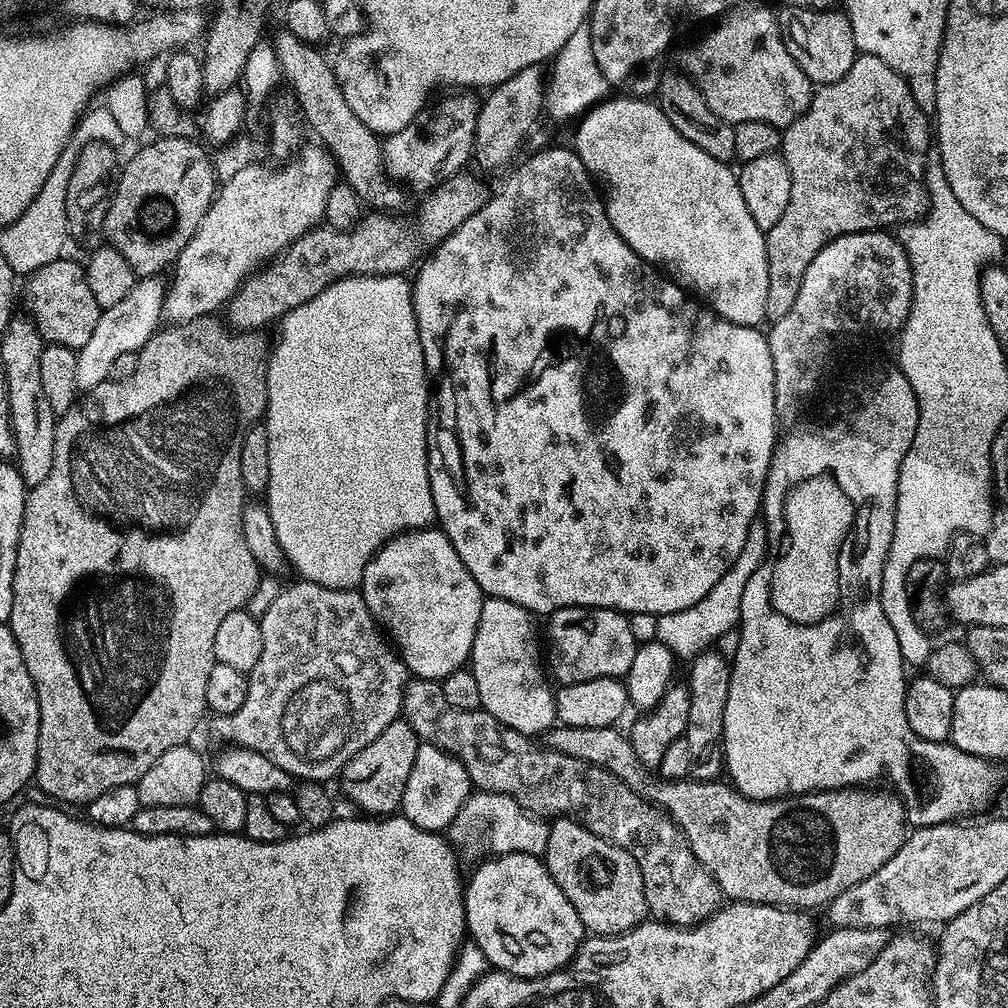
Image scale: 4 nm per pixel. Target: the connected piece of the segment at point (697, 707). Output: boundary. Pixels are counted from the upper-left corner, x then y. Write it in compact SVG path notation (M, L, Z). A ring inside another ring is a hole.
M709 650L700 652L691 657L692 669L688 672L686 687L691 695L690 718L688 728L684 731L683 740L690 746L690 762L693 780L716 780L725 771L724 766L724 711L726 710L726 698L730 694L730 678L732 666L729 657L722 653Z

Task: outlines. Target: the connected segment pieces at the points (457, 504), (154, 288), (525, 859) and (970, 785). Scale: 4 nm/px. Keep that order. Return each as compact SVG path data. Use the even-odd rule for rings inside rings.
M568 147L568 148L548 148L548 149L546 149L546 150L545 150L545 152L540 152L540 153L538 153L538 154L537 154L537 156L532 156L532 157L530 157L530 158L529 158L529 160L528 160L528 161L526 161L526 162L525 162L525 164L524 164L524 165L522 165L522 166L521 166L521 168L520 168L520 169L518 169L518 170L517 170L517 172L516 172L516 173L514 173L514 174L513 174L513 176L512 176L512 177L510 177L510 178L509 178L509 180L508 180L508 185L506 185L506 186L505 186L505 188L504 188L504 189L502 189L502 190L501 190L501 192L500 192L500 193L498 193L498 194L497 194L497 196L496 196L496 197L494 197L494 198L493 198L493 200L492 200L492 197L491 197L491 199L489 199L489 200L488 200L488 201L487 201L487 202L485 202L485 203L483 203L483 204L482 204L482 205L481 205L481 207L480 207L480 209L479 209L479 210L478 210L478 211L477 211L477 212L475 212L475 213L474 213L474 214L473 214L473 216L471 216L471 217L470 217L470 218L466 218L466 222L462 222L462 226L458 226L458 230L454 230L454 231L453 231L453 232L452 232L452 233L451 233L451 234L449 234L449 236L447 236L447 238L446 238L446 239L444 239L444 240L442 240L442 241L440 241L440 243L439 243L439 244L437 244L437 245L436 245L436 246L435 246L435 248L434 248L434 251L433 251L433 252L432 252L432 253L434 253L434 254L433 254L433 256L432 256L432 257L430 257L430 258L429 258L429 260L428 260L428 261L426 261L426 262L425 262L425 264L424 264L424 265L422 265L422 264L423 264L423 263L421 263L421 264L420 264L420 265L419 265L419 268L420 268L420 267L421 267L421 268L420 268L420 273L418 273L418 274L417 274L417 276L416 276L416 280L415 280L415 279L413 279L413 280L412 280L412 281L411 281L411 285L412 285L412 305L413 305L413 306L414 306L414 314L415 314L415 315L416 315L416 321L417 321L417 322L418 322L418 328L419 328L419 334L420 334L420 341L421 341L421 342L422 342L422 350L423 350L423 351L424 351L424 365L425 365L425 366L426 366L426 367L427 367L427 368L428 368L428 375L429 375L429 377L431 377L431 379L432 379L432 380L433 380L433 381L434 381L434 391L433 391L433 392L432 392L432 393L431 393L431 396L430 396L430 427L429 427L429 430L428 430L428 473L429 473L429 474L430 474L430 490L431 490L431 491L432 491L432 493L433 493L433 494L434 494L434 510L435 510L435 511L436 511L436 520L437 520L437 521L438 521L438 524L439 524L439 527L440 527L440 528L441 528L441 529L442 529L442 530L443 530L443 531L444 531L444 533L446 533L446 534L447 534L447 536L448 536L448 537L449 537L449 538L450 538L450 542L451 542L451 543L452 543L452 545L453 545L453 546L454 546L454 550L458 550L458 558L462 558L462 562L463 562L463 563L464 563L464 565L465 565L465 566L466 566L466 570L470 570L470 574L471 574L471 575L472 575L472 577L473 577L473 578L474 578L474 582L478 582L478 586L479 586L479 587L480 587L480 589L481 589L481 590L483 590L483 591L484 591L484 595L485 595L485 597L488 597L488 598L502 598L502 599L503 599L503 600L505 600L505 601L506 601L506 602L514 602L514 603L515 603L515 604L517 604L517 605L518 605L518 606L522 606L522 607L523 607L523 608L524 608L524 609L525 609L525 610L526 610L526 611L527 611L527 612L530 612L530 613L533 613L533 614L539 614L539 612L544 612L544 613L543 613L543 614L551 614L551 613L553 613L553 612L556 612L556 611L557 611L557 610L559 610L559 608L614 608L614 609L616 609L616 611L617 611L617 612L622 612L622 613L625 613L625 614L631 614L631 613L634 613L634 612L645 612L645 613L646 613L646 614L654 614L654 615L655 615L655 616L657 616L657 617L658 617L658 618L659 618L659 617L661 617L661 616L668 616L668 615L670 615L670 614L671 614L671 612L681 612L681 611L682 611L682 610L686 610L686 609L687 609L687 608L692 608L692 607L693 607L693 606L695 606L695 605L696 605L696 604L697 604L697 603L698 603L698 602L702 602L702 598L706 598L706 594L710 594L710 590L714 590L714 586L715 586L715 585L716 585L716 584L717 584L717 583L718 583L718 581L720 581L720 579L722 579L722 578L723 578L723 577L724 577L724 575L725 575L725 574L726 574L726 570L730 570L730 566L731 566L731 565L732 565L732 563L734 563L734 561L736 561L736 559L737 559L737 558L738 558L738 554L742 554L742 546L746 546L746 534L747 534L747 533L748 533L748 531L749 531L749 530L750 530L750 526L751 526L751 525L752 525L752 524L753 524L753 522L755 522L755 521L756 521L756 520L757 520L757 519L758 519L758 517L759 517L759 516L760 516L760 515L761 515L761 512L762 512L762 505L763 505L763 502L764 502L764 483L765 483L765 482L766 482L766 478L767 478L767 477L768 477L768 471L770 471L770 469L771 469L771 468L772 468L772 457L773 457L773 456L775 456L775 454L776 454L776 449L777 449L777 447L778 447L778 435L777 435L777 436L776 436L776 416L777 416L777 417L778 417L778 409L777 409L777 406L776 406L776 382L775 382L775 380L774 380L774 358L773 358L773 357L772 357L772 355L771 355L771 354L770 354L770 346L769 346L769 345L768 345L768 338L767 338L767 335L765 335L765 333L764 333L764 332L763 332L763 331L761 331L761 332L759 332L759 331L760 331L760 330L761 330L761 329L760 329L760 328L759 328L759 327L756 327L756 326L753 326L753 325L751 325L751 324L732 324L732 323L731 323L731 322L729 322L729 321L728 321L728 320L727 320L727 319L726 319L726 318L722 318L722 317L721 317L721 316L720 316L720 315L718 315L718 314L717 314L717 312L713 312L713 311L712 311L712 309L711 309L711 308L709 308L709 307L707 307L707 306L705 306L705 305L704 305L704 304L703 304L703 303L701 303L701 301L700 301L700 300L699 300L699 299L696 299L696 298L693 298L693 297L692 297L692 296L691 296L691 295L689 295L689 293L688 293L688 292L687 292L687 291L685 291L685 289L683 289L683 288L681 288L681 287L680 287L680 285L679 285L679 284L677 284L677 283L676 283L676 281L675 281L675 280L673 280L673 279L671 279L671 278L669 278L669 277L668 277L668 276L667 276L667 275L664 275L664 276L665 276L665 277L664 277L664 276L659 276L659 274L658 274L658 273L656 273L656 272L659 272L659 271L657 271L657 269L656 269L656 268L655 268L655 267L653 267L653 265L650 265L650 264L647 264L647 262L646 262L646 261L645 261L645 260L643 260L643 259L642 259L642 257L641 257L641 256L640 256L640 255L639 255L639 254L637 254L637 253L636 253L636 252L635 252L635 251L634 251L634 250L630 250L630 246L629 246L629 245L628 245L628 243L627 243L627 242L625 242L625 240L623 240L623 238L622 238L622 237L620 237L620 235L619 235L619 234L618 234L618 230L614 230L614 226L613 226L613 225L612 225L612 223L611 223L611 222L610 222L610 218L609 218L609 217L608 217L608 210L607 210L607 207L606 207L606 204L605 204L605 201L604 201L604 200L603 200L603 199L602 199L602 196L601 196L601 193L600 193L600 196L599 196L599 194L598 194L598 193L596 193L596 188L595 188L595 186L596 186L596 187L597 187L597 185L596 185L596 184L595 184L595 183L594 183L594 180L593 180L593 177L592 177L592 176L591 176L591 175L590 175L590 173L589 173L589 170L588 170L588 167L587 167L587 166L586 166L586 165L584 165L584 164L583 164L583 163L582 163L582 162L581 162L581 161L580 161L580 157L579 157L579 156L577 156L577 155L576 155L576 153L575 153L575 151L573 151L573 149L572 149L572 148L571 148L571 147Z
M155 275L137 279L136 285L122 298L122 302L113 308L101 311L98 326L90 334L90 342L78 349L78 386L81 390L91 390L109 379L111 364L122 354L139 353L140 349L156 335L164 316L165 281Z
M505 852L496 854L491 857L485 864L480 864L476 868L476 873L472 876L472 881L467 881L464 892L464 912L466 919L466 932L469 937L482 950L482 954L488 959L489 965L493 969L508 972L511 976L549 976L552 972L558 972L562 968L567 968L576 957L576 951L580 949L581 944L586 939L586 929L582 918L578 918L578 910L574 910L574 906L570 906L570 902L566 898L566 894L562 894L562 890L558 890L558 882L554 882L554 878L548 872L548 867L544 865L543 859L539 856L527 856L521 852Z
M920 742L915 745L914 752L921 760L921 766L917 765L914 770L914 776L918 778L920 814L914 812L909 815L909 823L915 827L949 823L963 817L960 815L974 807L976 801L988 799L1000 784L997 767L991 761L966 754L950 742Z

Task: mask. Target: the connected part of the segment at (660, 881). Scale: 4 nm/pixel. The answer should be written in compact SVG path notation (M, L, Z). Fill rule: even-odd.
M409 679L404 687L403 719L414 730L414 734L425 744L433 744L448 752L462 762L468 779L471 780L473 789L482 792L497 792L514 798L525 812L537 818L571 818L589 828L594 834L613 842L621 841L622 826L626 826L627 832L632 836L638 836L646 830L652 830L656 840L652 849L631 849L632 856L639 860L644 889L646 890L646 902L651 915L655 919L663 920L677 926L691 926L703 924L708 917L720 911L722 907L722 893L718 882L698 862L698 858L690 850L688 839L680 827L664 814L658 819L661 808L651 800L644 800L634 790L630 790L617 776L599 768L593 764L582 762L578 758L570 758L566 754L550 752L543 746L528 748L529 741L518 730L508 728L498 718L490 713L475 708L474 710L458 710L446 702L442 694L442 686L434 680Z

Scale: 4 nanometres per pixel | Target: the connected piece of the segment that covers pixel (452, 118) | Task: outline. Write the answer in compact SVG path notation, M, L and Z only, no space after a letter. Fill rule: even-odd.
M472 94L460 95L464 96L450 96L441 104L433 103L383 141L384 171L393 181L405 180L416 188L432 190L467 169L464 167L473 159L481 101Z

